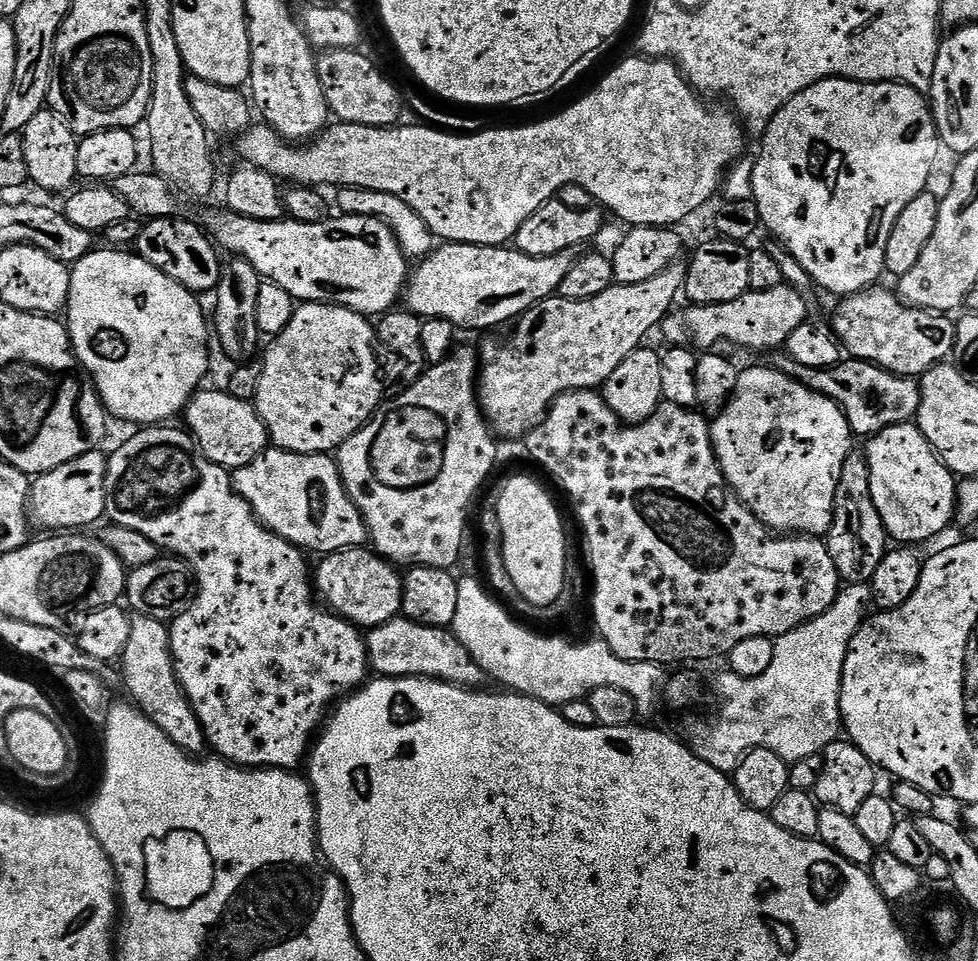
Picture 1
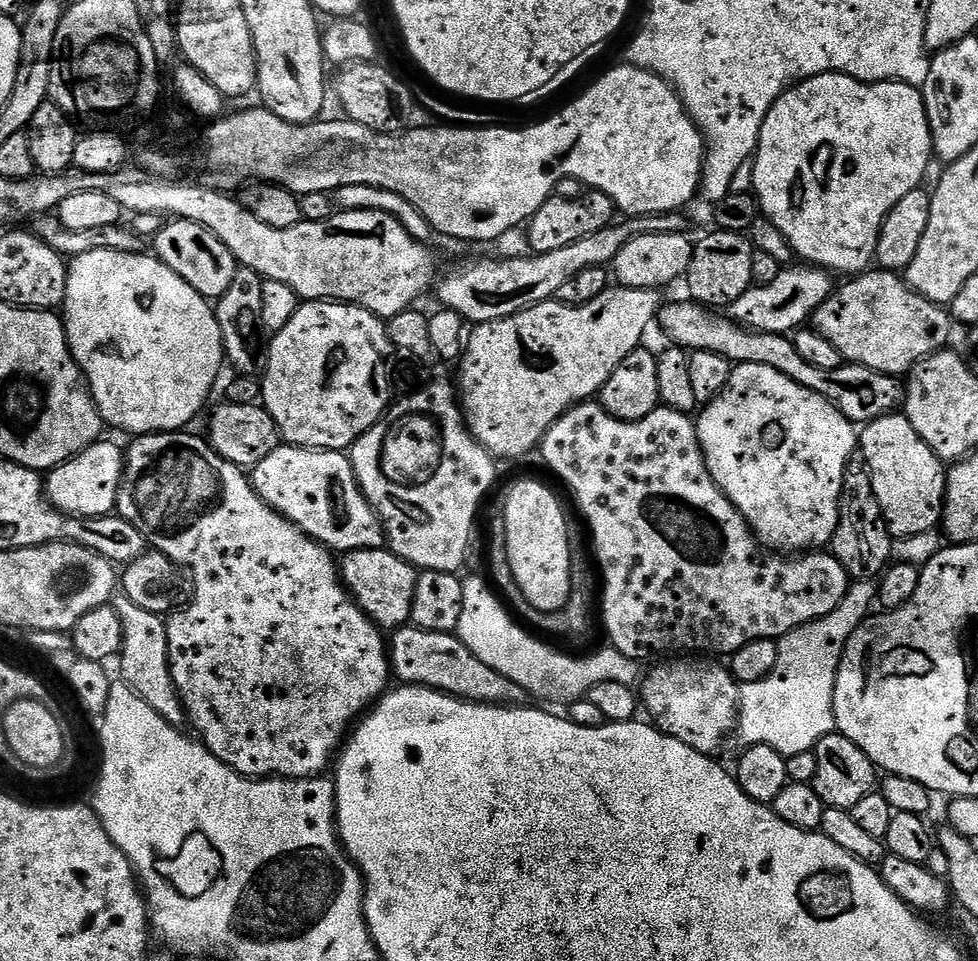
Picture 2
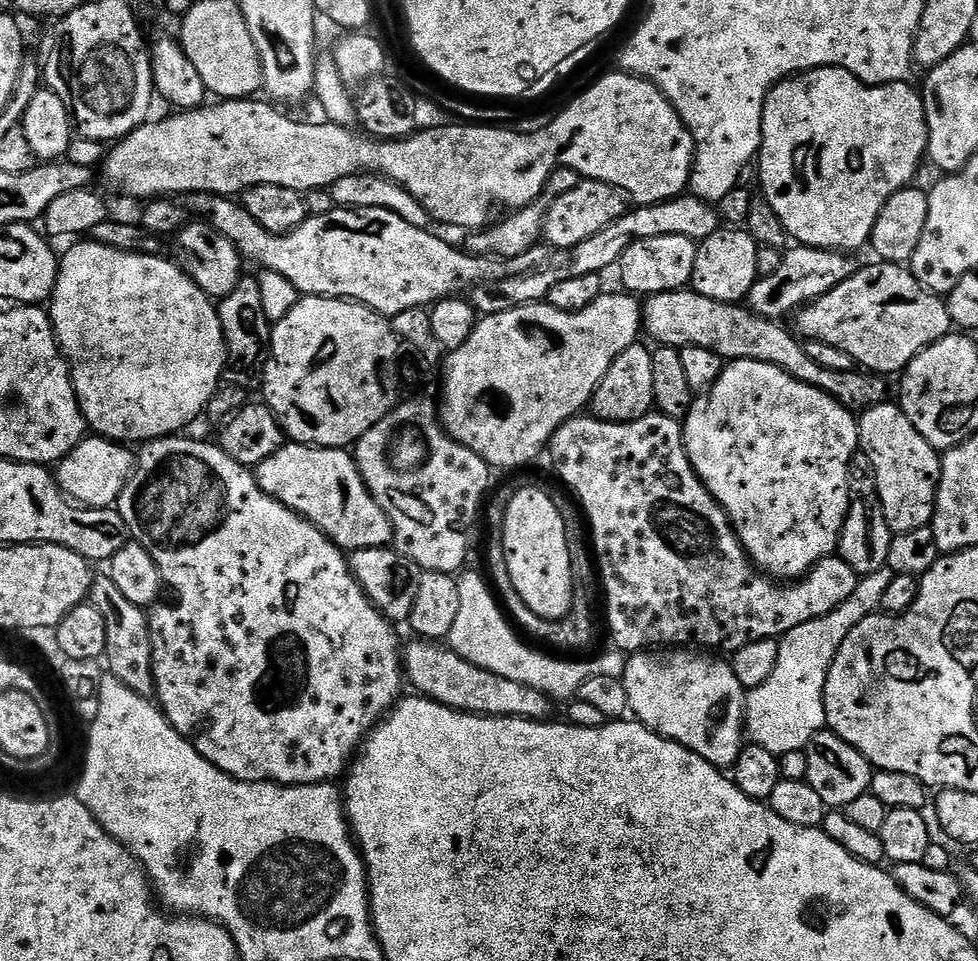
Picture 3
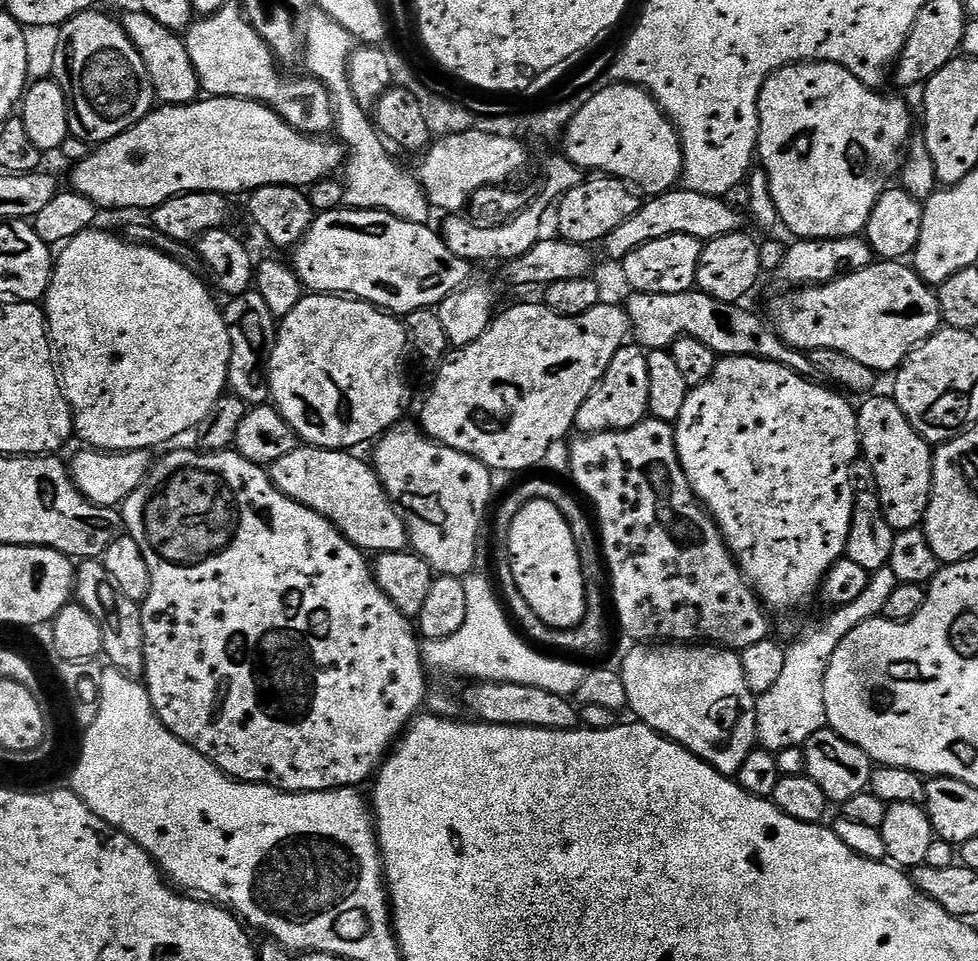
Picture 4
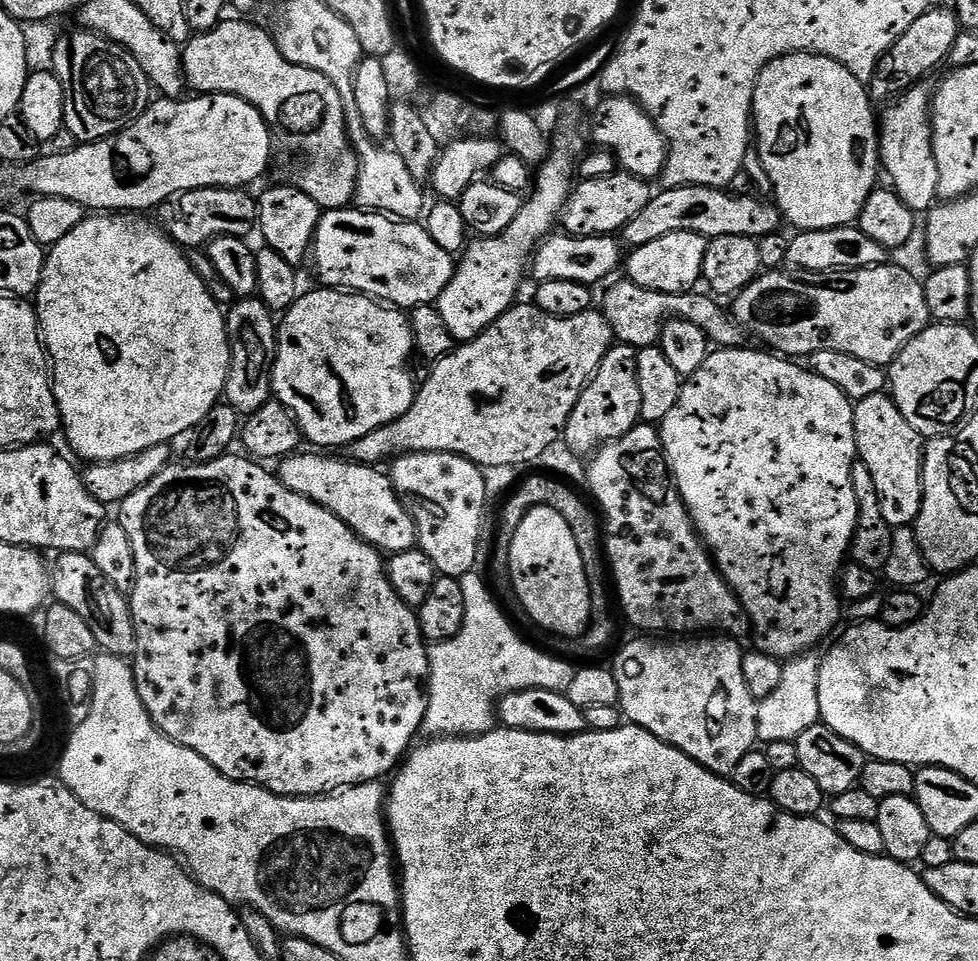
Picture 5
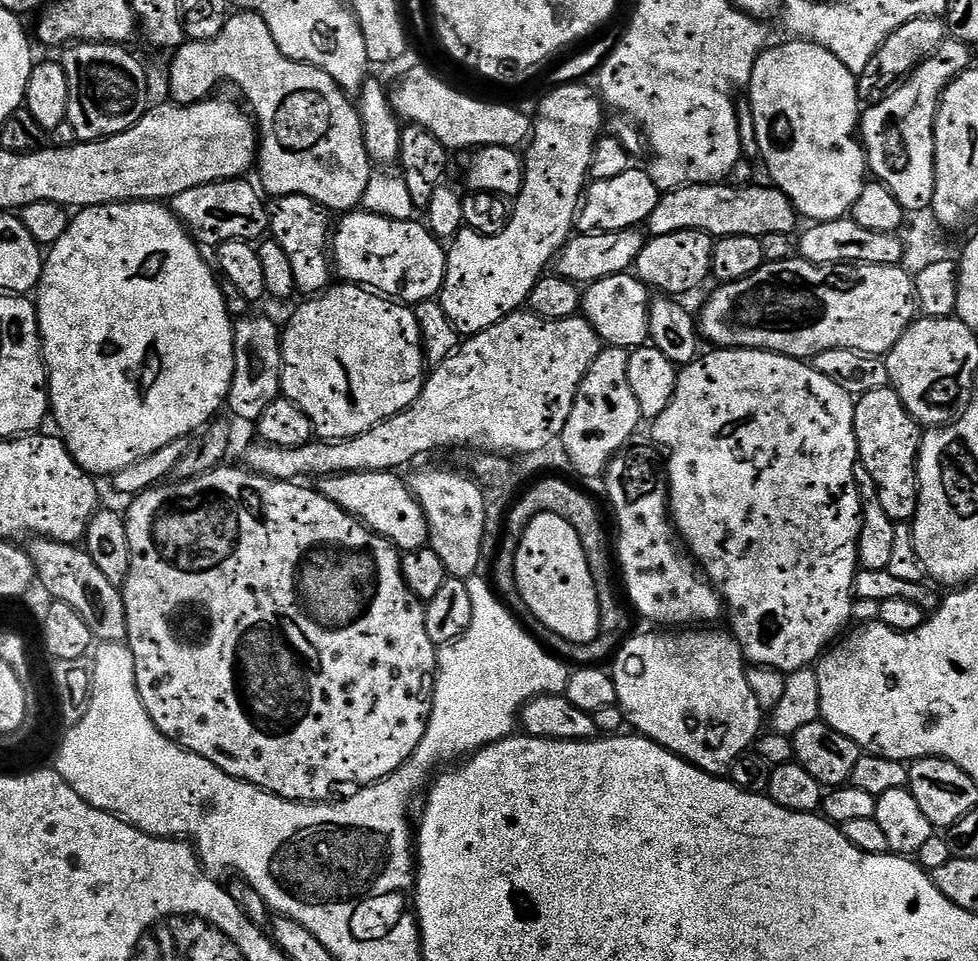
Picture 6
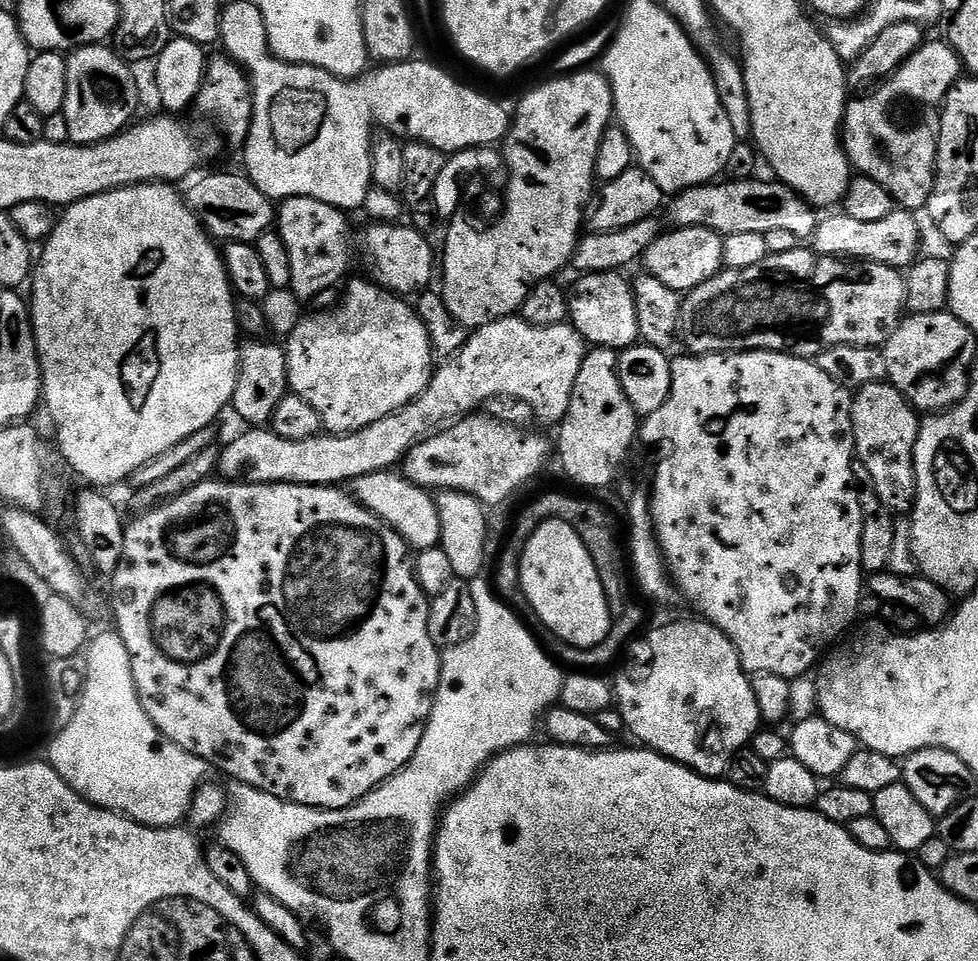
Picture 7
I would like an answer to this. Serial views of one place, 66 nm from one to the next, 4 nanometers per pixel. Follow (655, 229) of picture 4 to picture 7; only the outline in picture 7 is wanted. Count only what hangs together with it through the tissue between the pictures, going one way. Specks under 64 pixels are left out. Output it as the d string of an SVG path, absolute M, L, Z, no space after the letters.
M771 179L728 180L699 184L697 188L688 188L677 192L667 205L668 216L677 228L709 228L721 236L746 234L747 232L766 233L770 230L790 230L794 238L801 242L811 241L818 223L817 209L803 200L793 188Z

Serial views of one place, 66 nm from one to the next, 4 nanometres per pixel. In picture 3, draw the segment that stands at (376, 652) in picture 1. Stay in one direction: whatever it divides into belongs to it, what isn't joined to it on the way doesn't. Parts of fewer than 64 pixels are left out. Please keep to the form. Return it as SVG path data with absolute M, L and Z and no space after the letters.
M412 638L402 648L402 667L409 685L412 684L419 695L437 700L448 708L459 712L469 712L475 716L513 716L516 720L547 721L554 707L552 697L534 686L514 682L502 674L482 670L474 662L466 662L457 652L440 642Z

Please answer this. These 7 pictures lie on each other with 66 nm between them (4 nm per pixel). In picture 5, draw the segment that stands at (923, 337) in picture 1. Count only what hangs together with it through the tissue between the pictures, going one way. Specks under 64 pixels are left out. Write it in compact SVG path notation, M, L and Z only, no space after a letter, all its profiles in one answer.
M895 262L880 264L877 268L853 268L839 272L802 272L799 270L768 270L742 290L731 301L730 311L745 333L765 340L773 353L788 358L807 358L818 350L838 350L854 354L862 362L887 366L912 339L928 327L932 320L926 306L923 283L915 280Z

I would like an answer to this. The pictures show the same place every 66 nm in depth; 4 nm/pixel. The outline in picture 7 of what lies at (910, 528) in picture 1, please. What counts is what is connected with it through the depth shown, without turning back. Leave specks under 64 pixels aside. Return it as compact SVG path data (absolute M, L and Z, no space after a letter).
M890 383L871 384L852 397L852 433L856 439L855 459L870 470L878 502L893 514L911 513L916 504L916 443L921 417L907 398Z

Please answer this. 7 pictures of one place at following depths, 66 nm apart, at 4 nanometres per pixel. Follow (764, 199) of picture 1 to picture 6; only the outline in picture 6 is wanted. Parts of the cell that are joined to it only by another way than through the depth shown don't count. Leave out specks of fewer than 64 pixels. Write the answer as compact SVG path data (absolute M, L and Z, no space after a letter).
M792 38L789 41L789 44L780 44L777 48L768 46L761 51L759 58L754 62L750 82L746 85L746 92L749 92L746 99L754 110L754 130L758 130L759 159L764 160L765 166L768 167L768 176L772 179L769 181L775 187L780 188L782 194L786 194L786 198L790 198L790 202L795 206L797 213L803 219L805 216L805 221L843 220L851 213L854 202L858 202L858 194L862 194L865 183L870 176L868 155L864 153L863 143L857 139L862 115L862 103L860 104L862 93L858 87L858 76L857 73L846 70L846 66L842 66L842 62L838 62L838 58L834 54L830 54L830 50L803 38Z

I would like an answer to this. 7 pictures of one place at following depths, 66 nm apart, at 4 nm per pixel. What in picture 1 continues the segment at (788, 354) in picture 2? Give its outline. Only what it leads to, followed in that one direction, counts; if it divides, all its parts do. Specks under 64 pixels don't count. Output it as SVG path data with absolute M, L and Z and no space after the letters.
M780 354L774 360L774 366L791 380L797 380L812 392L830 398L844 412L848 425L857 437L867 438L886 430L890 426L907 424L915 421L920 409L920 382L910 376L899 376L879 368L876 364L867 364L865 360L845 359L832 368L814 370L810 366L802 366L802 362L794 362L787 354Z

